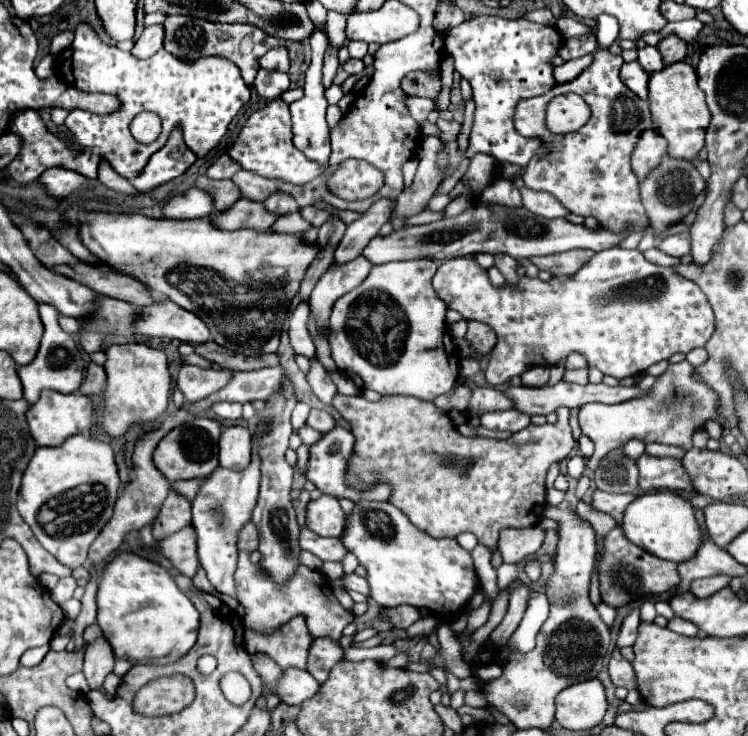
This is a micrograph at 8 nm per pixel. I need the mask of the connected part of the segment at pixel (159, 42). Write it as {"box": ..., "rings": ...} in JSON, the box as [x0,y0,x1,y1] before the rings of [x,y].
{"box":[132,25,164,57],"rings":[[[150,25],[144,29],[142,37],[136,41],[132,53],[134,57],[150,57],[164,47],[164,25]]]}

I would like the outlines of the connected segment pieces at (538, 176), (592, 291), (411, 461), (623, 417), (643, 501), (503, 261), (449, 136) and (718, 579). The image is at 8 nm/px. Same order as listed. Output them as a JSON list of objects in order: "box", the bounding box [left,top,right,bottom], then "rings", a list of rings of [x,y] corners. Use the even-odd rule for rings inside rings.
[{"box":[514,33,652,229],"rings":[[[594,33],[566,37],[558,51],[564,61],[578,59],[588,53],[594,53],[596,59],[574,81],[556,85],[542,97],[518,103],[514,113],[516,131],[522,137],[534,137],[542,141],[542,153],[538,153],[538,157],[534,157],[534,161],[526,165],[526,173],[522,179],[530,189],[552,193],[568,211],[582,217],[592,215],[600,223],[610,225],[610,229],[618,229],[622,221],[638,221],[638,225],[642,225],[642,221],[646,221],[646,215],[638,195],[638,179],[630,167],[630,153],[642,131],[652,127],[648,101],[642,101],[620,81],[620,67],[624,63],[622,57],[600,49]],[[566,91],[578,93],[586,99],[586,103],[590,105],[590,119],[582,129],[574,133],[556,135],[546,125],[546,105],[558,93]]]},{"box":[432,249,714,387],"rings":[[[606,249],[596,253],[576,275],[552,277],[548,283],[522,277],[516,289],[508,285],[504,285],[504,289],[492,287],[486,269],[472,257],[448,259],[438,267],[432,285],[448,309],[458,311],[466,319],[486,323],[496,331],[498,343],[492,349],[484,371],[486,381],[494,387],[508,383],[514,375],[522,375],[530,367],[556,365],[570,351],[580,351],[586,357],[588,367],[596,367],[604,375],[618,379],[634,377],[644,373],[650,365],[670,359],[674,353],[688,353],[696,347],[704,347],[714,331],[712,307],[698,285],[684,279],[672,267],[650,263],[638,249]]]},{"box":[332,393,574,549],"rings":[[[336,393],[332,401],[334,409],[350,423],[350,431],[356,437],[356,449],[350,461],[348,481],[356,487],[370,485],[376,475],[394,485],[390,501],[404,511],[410,521],[432,537],[456,537],[462,531],[470,531],[480,543],[494,549],[498,543],[498,531],[504,527],[530,527],[536,525],[544,509],[544,479],[548,467],[554,461],[562,461],[574,447],[569,424],[570,410],[559,407],[556,425],[528,425],[510,439],[488,439],[488,437],[464,437],[452,427],[446,413],[434,407],[430,401],[416,397],[384,395],[380,401],[370,403],[364,397],[346,397]]]},{"box":[578,361,722,471],"rings":[[[682,361],[682,363],[670,365],[666,369],[666,373],[660,375],[660,379],[656,381],[656,385],[652,387],[652,391],[646,397],[630,399],[630,401],[616,403],[616,405],[606,405],[606,403],[586,403],[586,405],[582,405],[580,413],[578,413],[580,427],[582,427],[582,433],[588,435],[592,439],[594,447],[596,447],[594,455],[588,459],[586,465],[594,471],[596,465],[598,465],[598,461],[610,449],[616,449],[618,445],[624,445],[626,441],[630,441],[634,437],[642,439],[646,443],[666,443],[666,445],[680,445],[684,449],[690,449],[692,447],[692,435],[694,435],[694,431],[702,429],[708,419],[718,419],[722,423],[722,419],[718,417],[718,411],[716,411],[716,395],[712,393],[712,389],[708,385],[696,383],[692,375],[694,375],[694,367],[688,361]]]},{"box":[620,491,702,563],"rings":[[[668,491],[644,493],[636,497],[624,509],[620,527],[630,543],[638,545],[640,549],[648,551],[654,557],[668,559],[674,563],[694,557],[698,545],[702,543],[702,533],[694,519],[694,507],[690,505],[688,499],[680,497],[678,493],[668,493]]]},{"box":[494,255,519,284],"rings":[[[496,255],[494,257],[494,265],[500,269],[500,273],[504,275],[506,281],[514,281],[511,283],[515,284],[519,280],[518,273],[516,273],[517,260],[508,257],[508,255]]]},{"box":[438,121,460,141],"rings":[[[438,121],[438,127],[442,129],[442,133],[440,133],[440,141],[456,141],[456,137],[458,137],[458,131],[460,131],[460,125],[458,123],[446,123],[446,121]]]},{"box":[690,575,732,597],"rings":[[[714,575],[714,577],[698,579],[698,581],[692,581],[690,591],[692,591],[696,597],[708,597],[708,595],[714,595],[716,591],[728,587],[730,581],[732,581],[732,579],[730,579],[728,575]]]}]

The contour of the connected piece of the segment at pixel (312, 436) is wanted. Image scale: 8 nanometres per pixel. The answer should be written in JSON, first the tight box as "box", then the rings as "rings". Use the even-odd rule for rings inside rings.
{"box":[296,425,322,445],"rings":[[[304,425],[303,427],[296,430],[296,433],[300,437],[301,441],[307,445],[315,444],[322,437],[321,433],[318,433],[314,429],[310,429],[307,425]]]}

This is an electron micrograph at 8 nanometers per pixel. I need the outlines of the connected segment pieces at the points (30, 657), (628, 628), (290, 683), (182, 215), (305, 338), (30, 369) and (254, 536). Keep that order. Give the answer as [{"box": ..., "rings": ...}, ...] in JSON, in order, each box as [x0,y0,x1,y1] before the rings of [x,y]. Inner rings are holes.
[{"box":[20,645,48,667],"rings":[[[48,645],[46,647],[34,647],[34,649],[28,649],[22,657],[20,657],[20,665],[22,667],[34,667],[42,661],[42,657],[48,653]]]},{"box":[616,609,640,647],"rings":[[[634,609],[634,611],[630,611],[628,617],[624,619],[622,629],[620,629],[620,635],[618,635],[618,641],[616,641],[618,647],[632,647],[632,645],[634,645],[636,635],[638,635],[638,625],[640,625],[638,615],[640,615],[640,611]]]},{"box":[256,669,320,711],"rings":[[[290,669],[290,673],[284,671],[282,685],[262,691],[262,697],[257,700],[256,705],[269,711],[266,707],[265,696],[271,694],[280,695],[280,699],[288,705],[302,705],[306,699],[312,699],[318,693],[318,689],[320,689],[318,681],[308,671]]]},{"box":[162,189,214,219],"rings":[[[190,189],[182,195],[168,199],[162,207],[168,219],[194,219],[194,217],[208,217],[214,213],[214,197],[204,189]]]},{"box":[288,303,316,357],"rings":[[[300,303],[289,317],[288,335],[294,353],[302,353],[306,357],[312,357],[316,353],[316,347],[310,339],[306,321],[308,321],[308,303]]]},{"box":[18,305,84,403],"rings":[[[40,305],[40,315],[42,315],[42,323],[44,323],[44,335],[42,335],[38,355],[32,363],[18,367],[18,377],[24,387],[24,399],[28,403],[36,403],[42,389],[52,389],[58,393],[74,393],[76,389],[80,389],[82,379],[84,379],[84,367],[80,361],[82,355],[76,347],[74,339],[60,329],[58,313],[54,313],[54,309],[50,309],[48,305]]]},{"box":[238,521,258,551],"rings":[[[248,521],[238,533],[238,551],[256,551],[258,549],[258,531],[252,521]]]}]

